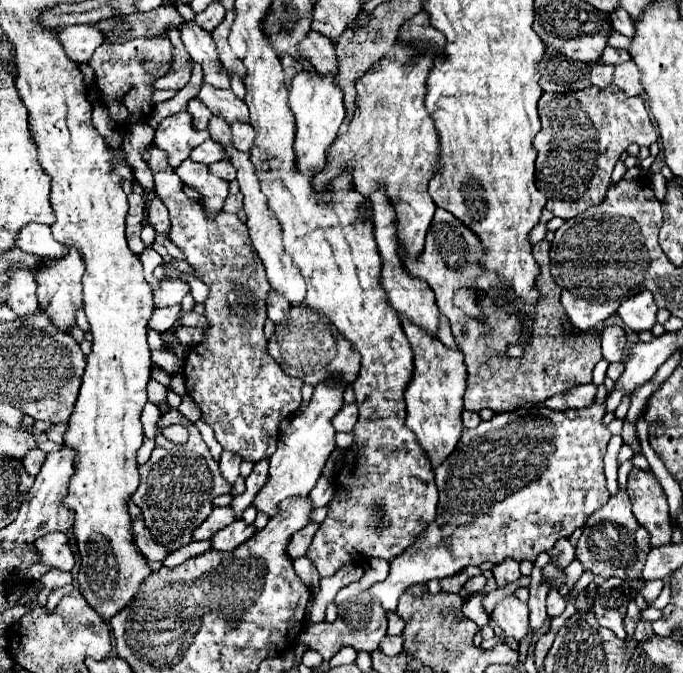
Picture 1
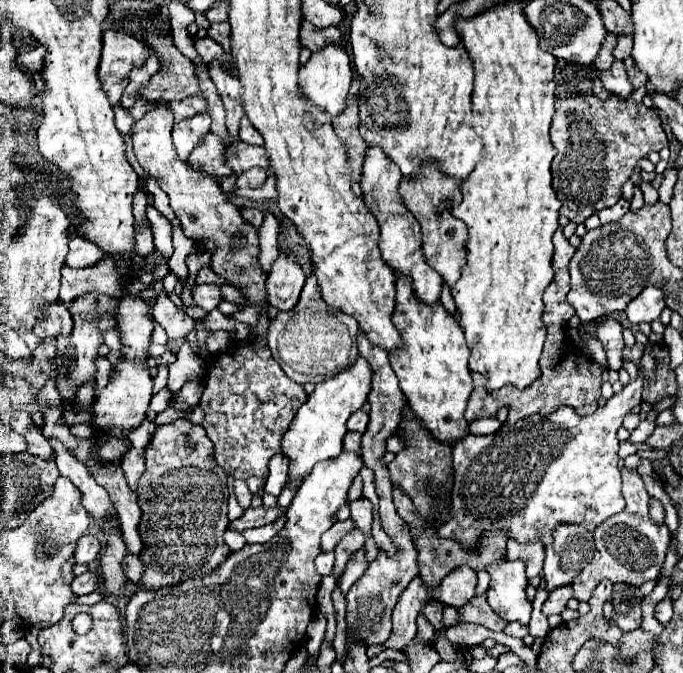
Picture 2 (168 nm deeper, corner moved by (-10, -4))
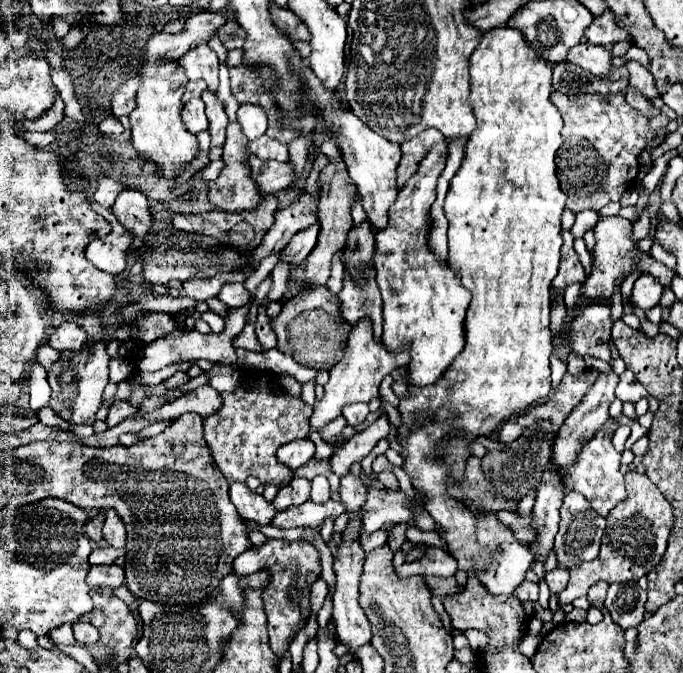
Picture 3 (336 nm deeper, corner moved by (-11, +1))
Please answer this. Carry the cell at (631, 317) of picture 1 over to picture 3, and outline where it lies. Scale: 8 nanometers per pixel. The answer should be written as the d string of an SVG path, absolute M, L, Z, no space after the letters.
M643 272L643 276L639 276L635 282L631 302L637 304L641 310L649 310L659 304L661 292L663 292L663 286L659 284L659 280L655 280L653 276L647 276L647 272Z

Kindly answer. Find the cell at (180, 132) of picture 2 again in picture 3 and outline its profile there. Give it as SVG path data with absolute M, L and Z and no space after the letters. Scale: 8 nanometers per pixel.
M193 98L183 108L183 122L189 132L199 134L201 130L207 130L207 116L205 116L205 104L201 98Z

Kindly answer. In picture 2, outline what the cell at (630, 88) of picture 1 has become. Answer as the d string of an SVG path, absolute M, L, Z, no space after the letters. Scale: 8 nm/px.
M614 61L610 73L606 71L606 73L598 73L598 75L600 75L604 87L606 87L610 93L616 93L616 95L620 95L620 97L630 97L630 95L636 91L636 89L632 87L630 79L628 79L628 73L626 73L622 61Z

